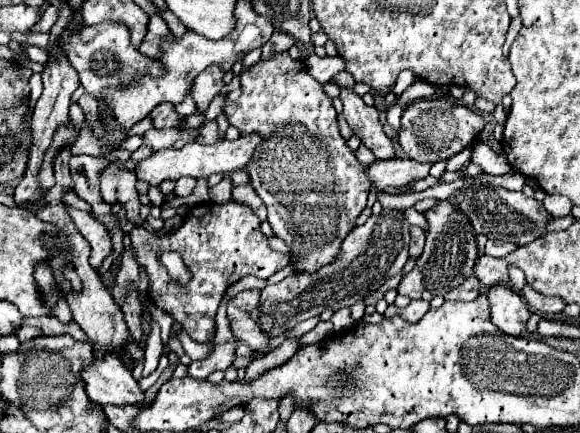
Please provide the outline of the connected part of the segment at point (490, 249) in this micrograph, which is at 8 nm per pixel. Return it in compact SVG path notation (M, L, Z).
M488 241L486 243L486 255L490 255L490 257L506 257L512 251L516 251L514 243L502 243L502 241Z

